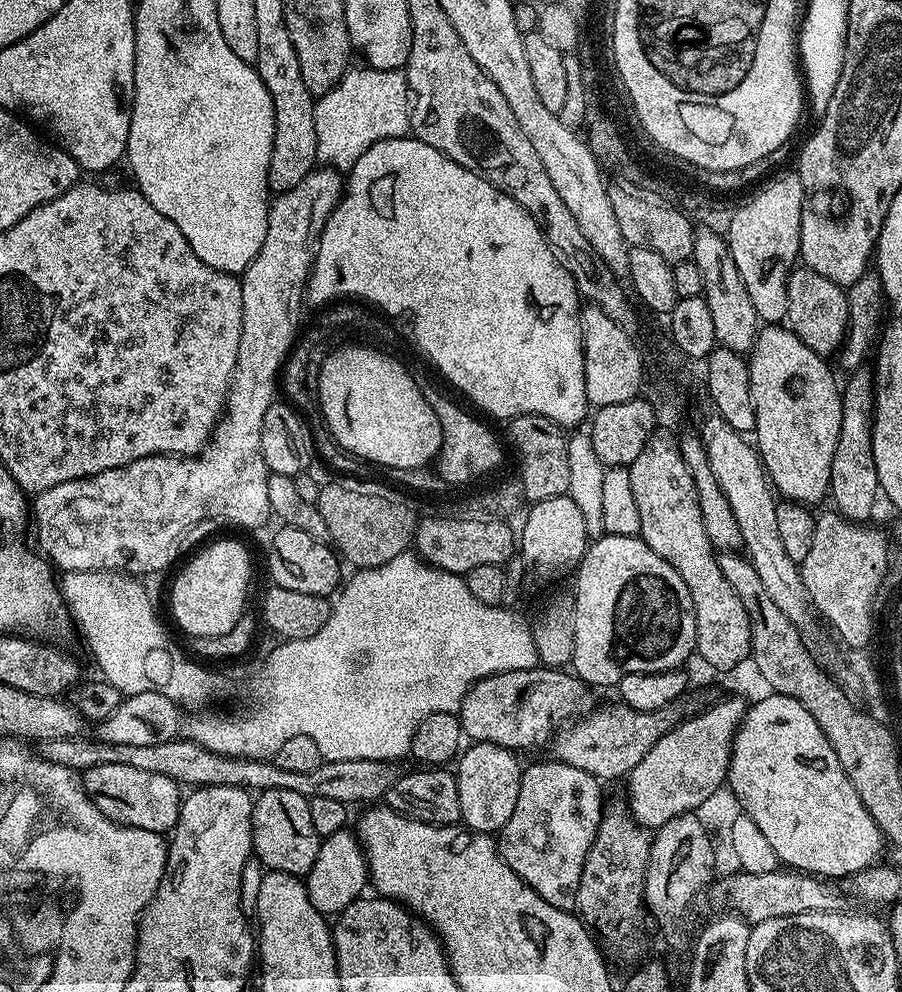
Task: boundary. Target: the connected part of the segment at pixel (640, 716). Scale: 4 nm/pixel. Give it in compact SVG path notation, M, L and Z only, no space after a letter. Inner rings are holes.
M684 702L667 704L653 712L636 712L623 703L608 704L605 708L593 707L587 716L569 723L563 730L557 731L551 741L551 755L563 764L578 766L586 774L595 776L601 782L627 777L629 772L650 754L650 746L662 738L681 720L689 715L690 709Z

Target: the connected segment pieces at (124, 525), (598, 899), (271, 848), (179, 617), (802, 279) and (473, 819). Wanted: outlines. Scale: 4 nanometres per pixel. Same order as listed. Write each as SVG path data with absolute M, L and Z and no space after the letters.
M317 166L313 168L294 190L286 190L279 193L269 203L268 206L268 225L266 226L266 238L262 241L262 250L250 262L250 266L239 277L242 286L242 338L238 342L238 362L232 375L232 387L228 390L228 402L222 413L222 418L216 423L216 429L212 431L212 439L208 442L208 447L203 452L195 456L177 456L169 454L167 456L147 456L138 458L126 466L118 466L114 470L106 470L102 474L87 476L81 480L71 480L62 482L58 486L50 486L50 490L42 490L35 493L34 499L30 504L30 520L36 524L36 540L40 543L39 551L43 553L49 564L55 566L61 573L65 572L103 572L111 570L121 574L127 574L133 578L145 578L152 576L155 572L164 572L172 564L172 551L176 548L176 543L180 540L183 532L191 530L195 524L200 524L203 520L229 520L232 524L241 524L244 528L260 528L272 516L272 507L270 506L270 494L266 491L266 482L269 478L269 470L266 462L260 453L262 446L262 418L266 418L266 410L278 396L278 381L281 379L281 369L288 359L293 345L296 344L300 326L300 307L306 304L306 285L308 283L308 273L312 271L312 261L316 245L320 243L320 235L330 218L332 211L336 209L336 203L341 198L346 183L345 177L337 169L331 166Z
M609 799L604 806L604 813L598 826L598 834L590 846L590 854L586 854L586 862L582 866L582 878L578 882L578 898L575 911L585 925L598 937L605 951L620 950L628 960L640 956L644 952L644 942L638 938L643 916L646 916L644 902L644 879L648 869L648 859L652 849L652 836L649 829L643 828L628 809L627 799Z
M266 790L255 797L252 806L252 851L255 859L260 859L265 869L285 872L301 878L308 875L322 837L314 830L310 818L309 799L294 790Z
M216 540L209 548L204 548L180 573L172 584L172 616L176 624L188 635L217 636L233 629L240 616L245 615L244 603L248 600L248 583L252 580L252 560L248 552L236 540Z
M797 266L793 268L786 286L786 302L788 303L787 327L810 350L814 350L825 358L839 353L846 335L848 322L848 293L840 285L830 282L830 278L822 278L814 270Z
M475 742L461 751L454 764L454 775L458 782L458 806L463 827L474 832L496 834L506 826L506 822L510 822L510 814L514 814L518 802L522 771L522 764L516 761L516 756L513 749Z

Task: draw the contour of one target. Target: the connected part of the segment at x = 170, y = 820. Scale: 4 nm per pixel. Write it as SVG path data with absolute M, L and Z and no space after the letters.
M100 765L85 771L82 776L84 793L115 824L141 828L147 832L171 833L178 822L181 785L166 774L150 773L137 767L124 765Z

